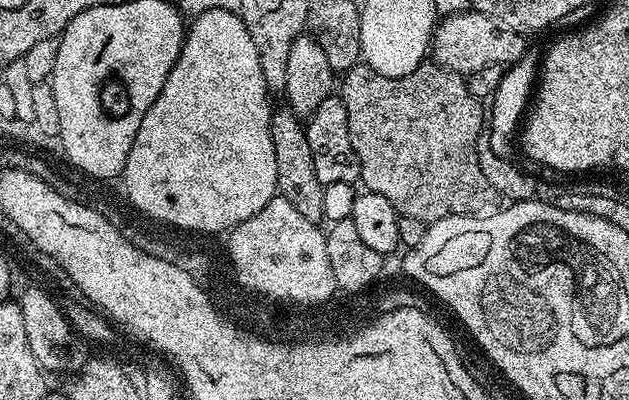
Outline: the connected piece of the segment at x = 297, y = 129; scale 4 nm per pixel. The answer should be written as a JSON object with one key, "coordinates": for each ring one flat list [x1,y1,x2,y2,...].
{"coordinates":[[280,105,272,112,272,140,274,141,274,165,276,166,276,189,286,197,306,221,314,224,321,222,324,215,324,191,326,185,318,181,314,173,314,156,310,153,310,141,301,116,296,115,287,105]]}

